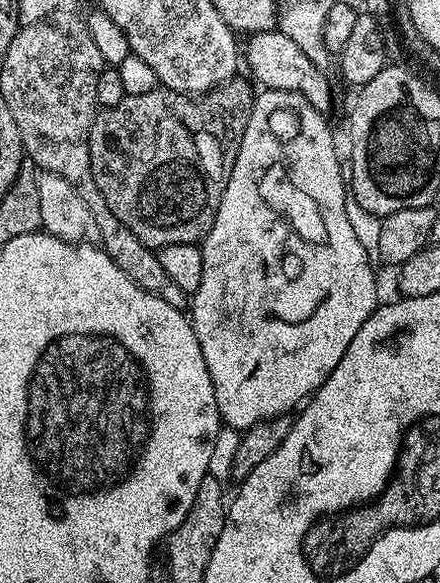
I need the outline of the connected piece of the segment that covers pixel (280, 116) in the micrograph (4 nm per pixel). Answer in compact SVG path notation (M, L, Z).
M261 89L253 97L250 116L246 120L246 132L242 132L242 144L238 148L238 156L234 160L234 168L230 172L230 180L226 184L226 192L222 192L222 204L214 216L214 224L210 228L210 232L200 246L202 252L202 284L198 284L198 288L190 296L190 321L194 328L194 336L198 336L198 348L202 348L202 357L206 360L205 371L210 372L210 384L214 384L214 400L218 404L220 421L225 427L232 427L239 432L246 431L259 422L287 415L289 412L295 411L305 400L311 398L318 387L328 379L330 372L334 372L334 368L338 368L338 360L342 360L342 356L346 356L346 348L350 348L350 340L354 340L354 336L358 336L358 328L362 328L362 324L366 324L366 320L375 312L378 305L376 274L372 271L371 264L368 263L371 262L370 255L364 251L362 243L355 238L354 228L350 228L350 220L346 217L346 196L349 193L346 189L346 174L345 171L344 174L340 171L340 158L336 155L336 142L332 139L332 130L328 127L328 122L324 118L327 117L321 111L315 110L300 93L294 90Z

